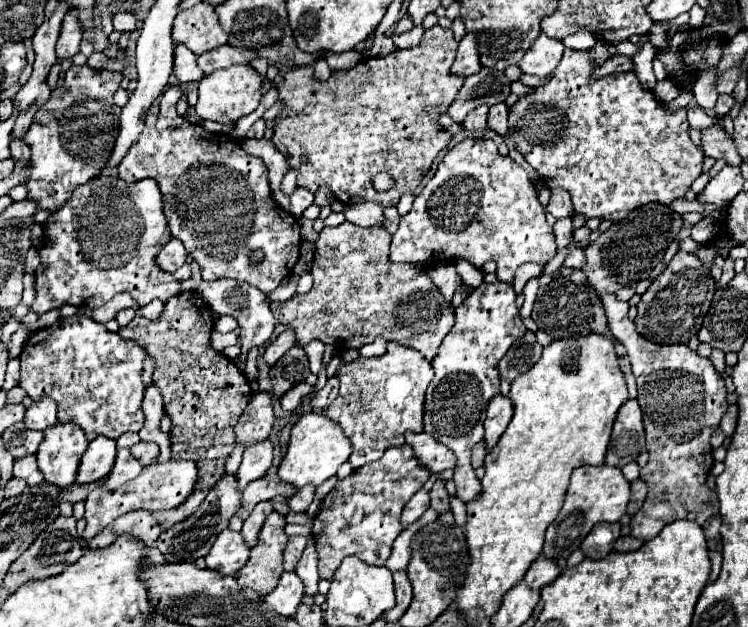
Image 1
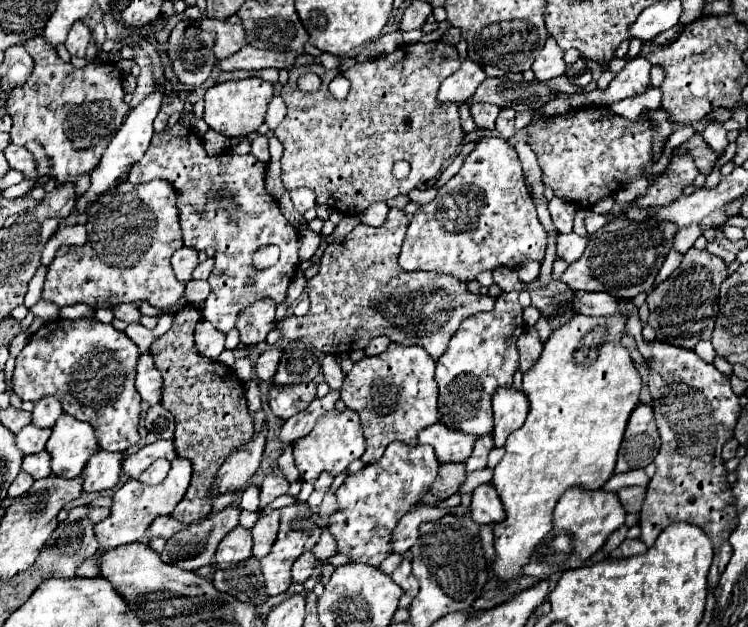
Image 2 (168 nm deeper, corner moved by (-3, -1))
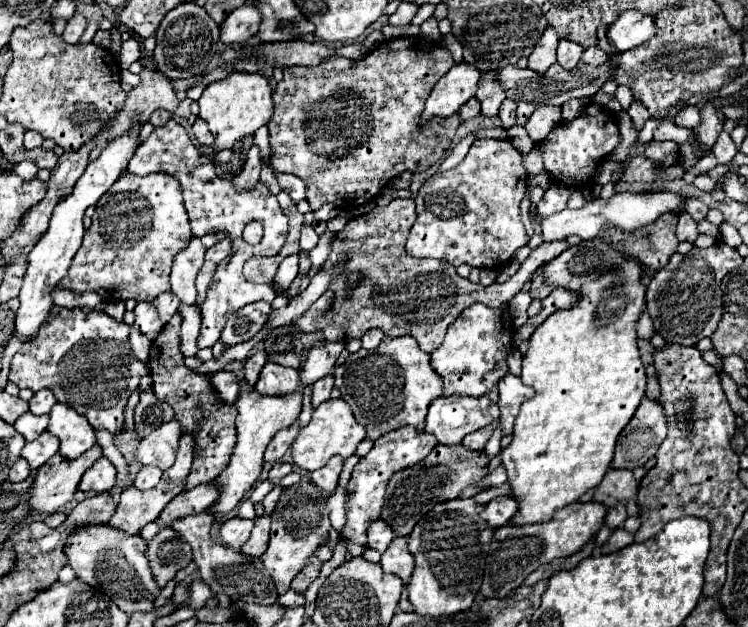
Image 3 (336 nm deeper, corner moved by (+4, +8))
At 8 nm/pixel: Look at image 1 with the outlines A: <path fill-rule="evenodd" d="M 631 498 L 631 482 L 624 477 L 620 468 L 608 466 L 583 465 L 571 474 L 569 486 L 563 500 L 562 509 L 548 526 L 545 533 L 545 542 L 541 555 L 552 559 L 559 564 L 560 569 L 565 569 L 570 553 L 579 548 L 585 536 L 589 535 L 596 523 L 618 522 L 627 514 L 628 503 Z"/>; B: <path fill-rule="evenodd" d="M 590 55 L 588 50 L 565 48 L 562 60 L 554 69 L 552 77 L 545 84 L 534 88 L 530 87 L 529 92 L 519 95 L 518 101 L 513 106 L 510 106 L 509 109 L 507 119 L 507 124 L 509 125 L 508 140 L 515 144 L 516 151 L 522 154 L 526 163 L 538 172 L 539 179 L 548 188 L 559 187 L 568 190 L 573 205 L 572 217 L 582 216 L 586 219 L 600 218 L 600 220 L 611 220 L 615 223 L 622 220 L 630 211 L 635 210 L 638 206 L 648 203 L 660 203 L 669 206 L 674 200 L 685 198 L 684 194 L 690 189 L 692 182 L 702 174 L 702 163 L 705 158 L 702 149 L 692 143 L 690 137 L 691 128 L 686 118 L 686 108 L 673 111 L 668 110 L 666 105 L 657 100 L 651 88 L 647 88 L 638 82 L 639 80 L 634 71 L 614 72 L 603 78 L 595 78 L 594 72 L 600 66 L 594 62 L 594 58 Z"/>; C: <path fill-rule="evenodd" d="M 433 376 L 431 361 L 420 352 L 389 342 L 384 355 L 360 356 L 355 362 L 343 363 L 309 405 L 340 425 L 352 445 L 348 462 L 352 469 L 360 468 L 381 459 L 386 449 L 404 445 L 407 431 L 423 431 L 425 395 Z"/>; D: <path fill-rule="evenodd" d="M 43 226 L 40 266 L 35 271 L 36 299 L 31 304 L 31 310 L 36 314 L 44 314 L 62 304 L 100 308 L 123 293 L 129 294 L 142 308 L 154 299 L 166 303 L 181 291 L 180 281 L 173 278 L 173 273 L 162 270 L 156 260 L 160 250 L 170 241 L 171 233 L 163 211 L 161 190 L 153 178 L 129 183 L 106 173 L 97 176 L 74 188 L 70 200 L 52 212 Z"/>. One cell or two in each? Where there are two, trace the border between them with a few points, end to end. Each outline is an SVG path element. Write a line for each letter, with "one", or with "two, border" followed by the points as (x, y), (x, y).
A: one
B: one
C: two, border (336, 375), (338, 393), (322, 410)
D: one

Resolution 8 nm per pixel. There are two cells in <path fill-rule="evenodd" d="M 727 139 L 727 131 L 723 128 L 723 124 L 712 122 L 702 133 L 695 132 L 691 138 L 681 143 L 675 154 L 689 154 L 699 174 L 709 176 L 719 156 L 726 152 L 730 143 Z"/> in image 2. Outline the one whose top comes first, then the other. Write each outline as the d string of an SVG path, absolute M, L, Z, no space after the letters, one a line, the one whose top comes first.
M712 122L712 124L707 125L702 131L702 137L705 143L710 144L719 156L726 152L727 145L730 143L727 140L727 131L723 128L723 124L719 122Z
M695 132L691 138L681 143L675 154L689 154L693 158L699 174L706 176L712 174L715 162L719 158L717 152L713 150L710 144L705 143L702 133L699 132Z

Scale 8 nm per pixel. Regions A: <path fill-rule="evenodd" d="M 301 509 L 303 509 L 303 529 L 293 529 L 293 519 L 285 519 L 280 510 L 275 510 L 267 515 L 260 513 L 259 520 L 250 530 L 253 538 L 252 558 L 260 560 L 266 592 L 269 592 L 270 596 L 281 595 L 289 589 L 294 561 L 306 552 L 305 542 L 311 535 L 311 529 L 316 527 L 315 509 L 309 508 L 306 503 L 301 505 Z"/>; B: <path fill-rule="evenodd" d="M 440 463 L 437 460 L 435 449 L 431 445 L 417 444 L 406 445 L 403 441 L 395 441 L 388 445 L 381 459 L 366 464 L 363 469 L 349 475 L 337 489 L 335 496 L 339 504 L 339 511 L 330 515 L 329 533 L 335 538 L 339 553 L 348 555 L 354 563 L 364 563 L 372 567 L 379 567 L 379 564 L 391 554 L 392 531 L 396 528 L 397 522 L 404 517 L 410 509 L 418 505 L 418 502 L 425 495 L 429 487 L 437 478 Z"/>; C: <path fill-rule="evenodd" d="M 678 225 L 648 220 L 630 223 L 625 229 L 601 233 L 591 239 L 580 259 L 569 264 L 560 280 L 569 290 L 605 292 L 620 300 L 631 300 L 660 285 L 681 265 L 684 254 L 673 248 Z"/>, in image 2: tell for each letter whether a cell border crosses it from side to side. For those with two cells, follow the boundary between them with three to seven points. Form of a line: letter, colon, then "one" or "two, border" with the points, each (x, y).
A: two, border (281, 515), (276, 538), (268, 553), (260, 560)
B: one
C: two, border (672, 248), (668, 251), (660, 266), (653, 281), (653, 287)

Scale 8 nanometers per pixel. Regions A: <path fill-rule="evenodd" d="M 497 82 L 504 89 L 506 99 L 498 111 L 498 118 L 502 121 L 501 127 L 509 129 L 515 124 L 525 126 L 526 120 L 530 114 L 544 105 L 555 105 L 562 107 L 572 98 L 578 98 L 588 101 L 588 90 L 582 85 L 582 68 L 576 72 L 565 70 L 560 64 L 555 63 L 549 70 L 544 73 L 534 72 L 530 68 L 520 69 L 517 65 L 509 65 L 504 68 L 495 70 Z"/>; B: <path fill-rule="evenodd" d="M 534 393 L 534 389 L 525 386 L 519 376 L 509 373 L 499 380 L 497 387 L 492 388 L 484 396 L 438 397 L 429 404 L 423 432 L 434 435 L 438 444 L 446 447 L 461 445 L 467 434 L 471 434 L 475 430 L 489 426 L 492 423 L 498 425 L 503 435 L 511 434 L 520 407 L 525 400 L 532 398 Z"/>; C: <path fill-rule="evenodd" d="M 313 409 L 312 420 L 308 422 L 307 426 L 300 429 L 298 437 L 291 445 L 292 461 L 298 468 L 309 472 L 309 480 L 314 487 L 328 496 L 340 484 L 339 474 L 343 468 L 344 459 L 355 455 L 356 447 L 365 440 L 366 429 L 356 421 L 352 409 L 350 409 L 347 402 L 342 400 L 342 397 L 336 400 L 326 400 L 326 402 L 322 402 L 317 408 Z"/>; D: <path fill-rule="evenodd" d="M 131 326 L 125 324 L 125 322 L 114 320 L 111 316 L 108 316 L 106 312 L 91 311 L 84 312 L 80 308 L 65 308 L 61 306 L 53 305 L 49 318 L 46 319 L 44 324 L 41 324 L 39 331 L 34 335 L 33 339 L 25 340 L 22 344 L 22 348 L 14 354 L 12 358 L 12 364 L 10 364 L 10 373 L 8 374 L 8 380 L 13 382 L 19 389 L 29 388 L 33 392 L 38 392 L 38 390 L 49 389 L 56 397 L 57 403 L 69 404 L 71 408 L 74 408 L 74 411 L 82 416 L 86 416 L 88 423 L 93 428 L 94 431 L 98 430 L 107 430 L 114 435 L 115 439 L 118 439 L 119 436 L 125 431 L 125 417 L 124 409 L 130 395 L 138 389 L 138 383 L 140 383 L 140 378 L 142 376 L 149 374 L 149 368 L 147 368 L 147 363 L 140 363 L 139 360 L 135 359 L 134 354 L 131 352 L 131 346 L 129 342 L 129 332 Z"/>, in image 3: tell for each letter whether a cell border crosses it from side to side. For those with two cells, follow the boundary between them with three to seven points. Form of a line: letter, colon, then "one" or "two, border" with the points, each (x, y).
A: two, border (506, 99), (511, 98), (517, 104), (517, 123)
B: two, border (497, 387), (498, 418), (496, 423)
C: two, border (343, 459), (339, 455), (333, 455), (323, 466), (309, 472)
D: one

